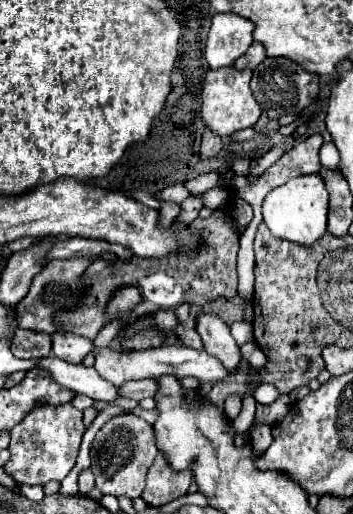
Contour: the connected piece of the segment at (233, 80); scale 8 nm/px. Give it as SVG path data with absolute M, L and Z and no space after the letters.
M233 66L227 68L217 68L217 70L209 70L207 78L205 78L205 86L203 86L203 104L201 104L201 116L207 128L211 128L215 134L219 136L231 136L237 130L249 128L253 126L259 116L261 116L261 108L249 88L253 72L249 68L245 70L237 70Z

